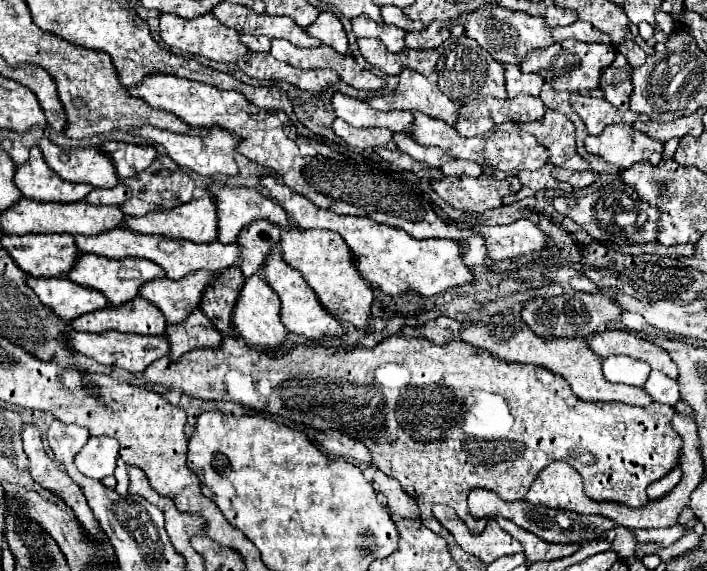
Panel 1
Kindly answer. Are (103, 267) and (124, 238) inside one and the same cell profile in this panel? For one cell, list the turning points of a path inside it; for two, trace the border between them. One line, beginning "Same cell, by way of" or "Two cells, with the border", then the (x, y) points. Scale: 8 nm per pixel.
Two cells, with the border (81, 254), (101, 255), (110, 259), (141, 257), (159, 265), (165, 271), (165, 276)

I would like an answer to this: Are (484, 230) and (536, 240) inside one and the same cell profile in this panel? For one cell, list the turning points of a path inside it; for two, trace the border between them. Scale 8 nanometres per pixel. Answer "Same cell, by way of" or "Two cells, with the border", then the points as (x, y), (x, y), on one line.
Same cell, by way of (511, 232)

